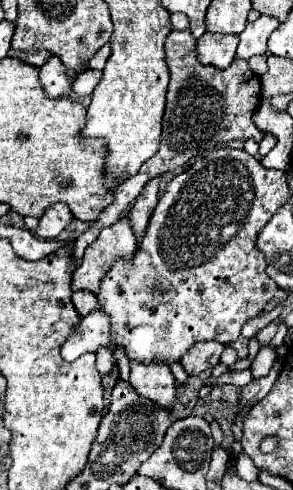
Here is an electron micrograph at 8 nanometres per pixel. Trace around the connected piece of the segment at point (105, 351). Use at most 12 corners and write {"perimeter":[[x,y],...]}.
{"perimeter":[[109,347],[97,349],[97,369],[101,375],[113,371]]}

